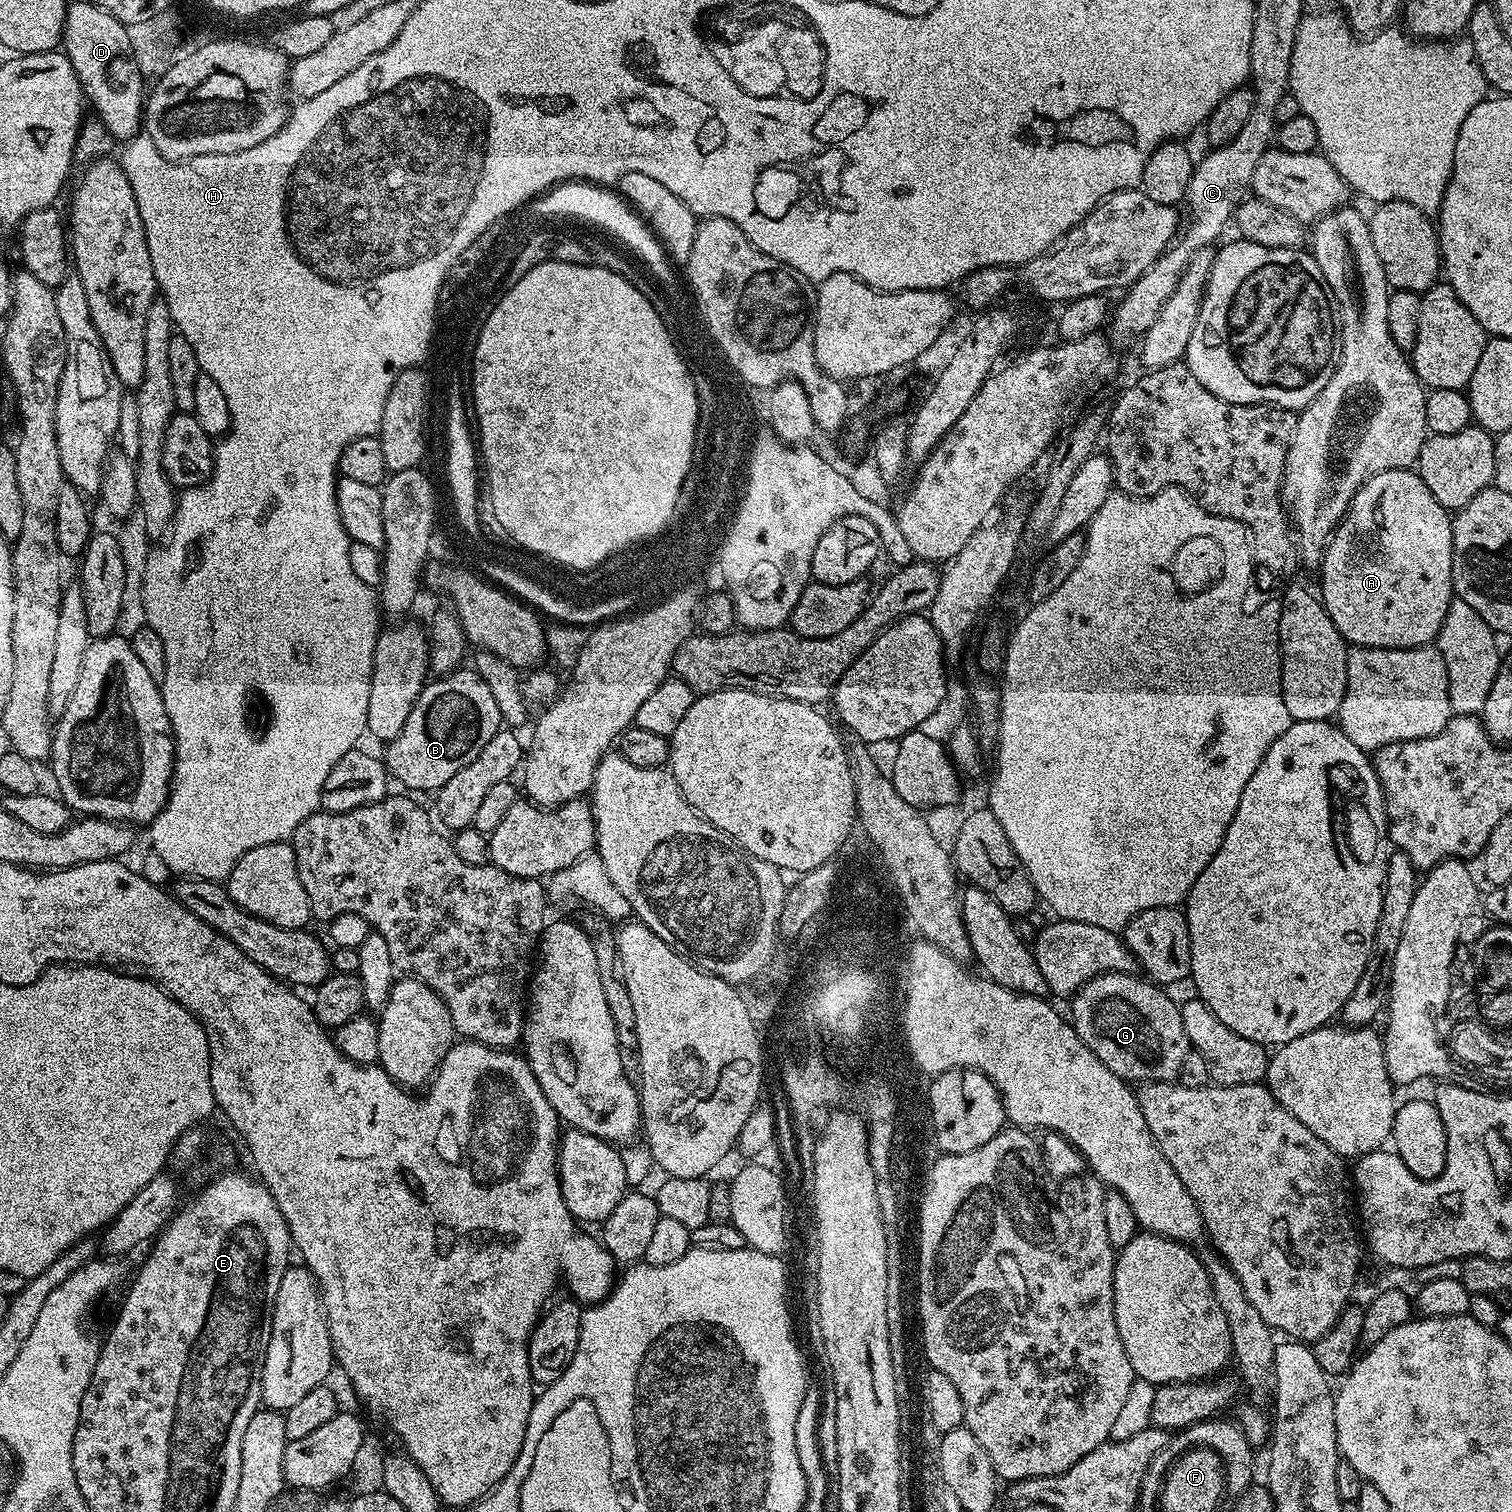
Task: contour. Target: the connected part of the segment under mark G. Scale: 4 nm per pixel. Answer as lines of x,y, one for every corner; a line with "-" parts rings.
1104,972
1083,984
1071,997
1071,1026
1089,1050
1123,1080
1175,1081
1190,1045
1182,1027
1180,1004
1164,992
1167,991
1161,985
1143,975

